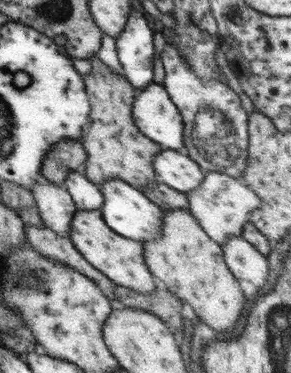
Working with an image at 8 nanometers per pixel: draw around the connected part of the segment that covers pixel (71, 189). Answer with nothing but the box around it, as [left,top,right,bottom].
[65,171,105,210]

